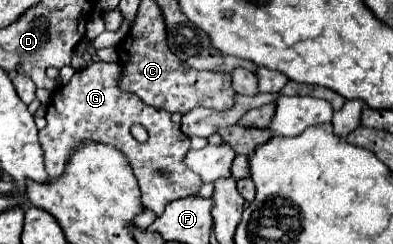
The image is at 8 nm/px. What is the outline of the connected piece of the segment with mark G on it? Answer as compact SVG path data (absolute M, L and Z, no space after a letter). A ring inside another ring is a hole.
M99 61L77 71L65 87L59 87L47 109L47 125L39 131L39 141L45 153L45 171L51 179L63 173L63 165L73 147L81 145L85 139L95 143L105 143L117 147L133 167L139 181L141 203L161 215L167 203L173 199L195 195L201 187L201 179L183 165L183 157L189 151L189 137L183 135L171 123L171 113L149 107L133 93L125 93L118 87L121 67L118 63ZM133 125L143 125L149 133L145 143L139 143L131 135Z

